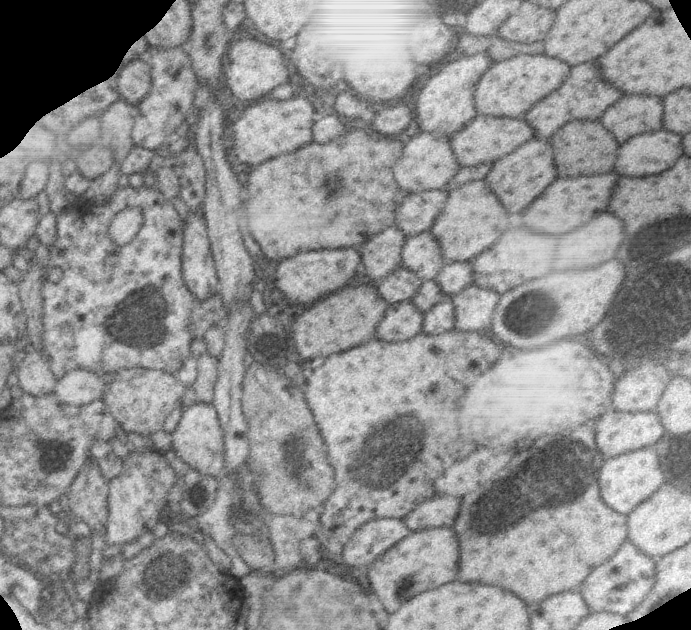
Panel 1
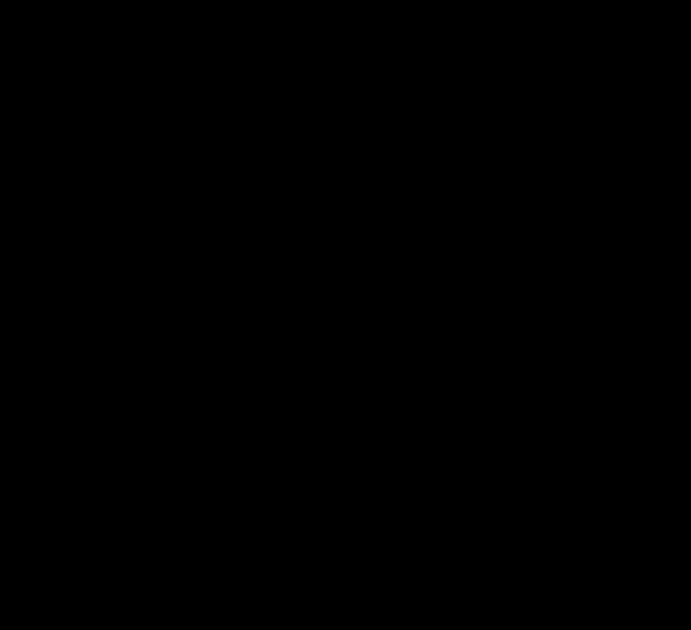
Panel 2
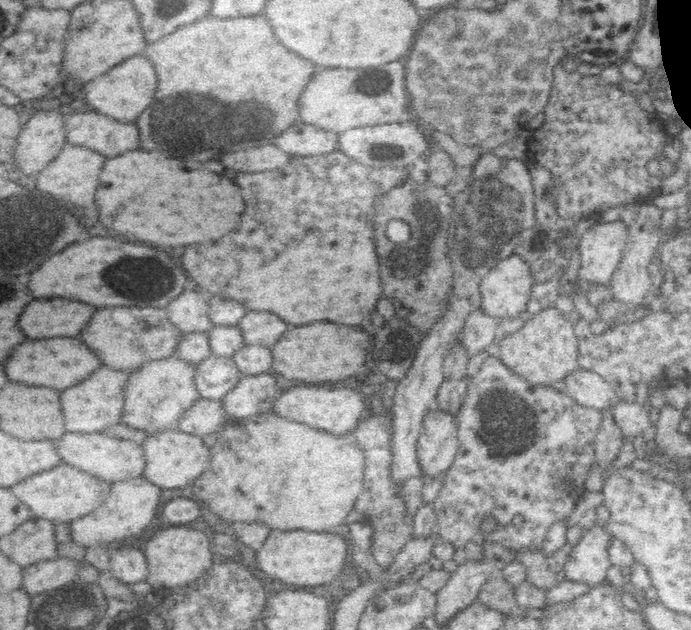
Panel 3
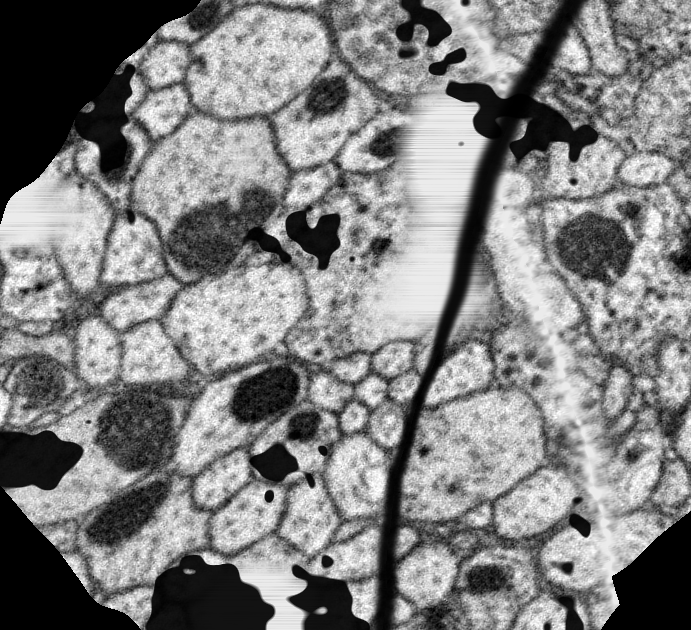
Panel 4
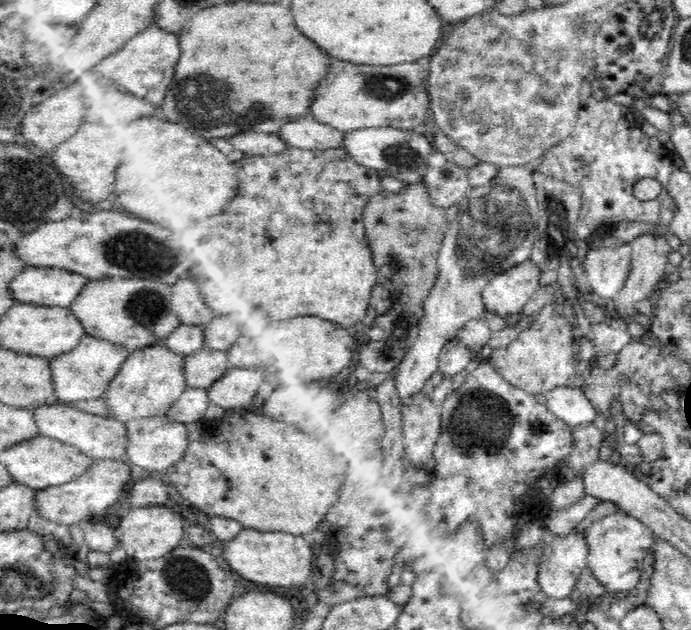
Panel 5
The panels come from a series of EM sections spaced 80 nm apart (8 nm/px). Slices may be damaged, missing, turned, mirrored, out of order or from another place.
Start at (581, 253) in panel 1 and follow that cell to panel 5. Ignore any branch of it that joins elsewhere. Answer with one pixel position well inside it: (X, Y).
(60, 288)

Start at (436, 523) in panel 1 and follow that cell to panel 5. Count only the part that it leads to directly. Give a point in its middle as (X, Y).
(305, 133)

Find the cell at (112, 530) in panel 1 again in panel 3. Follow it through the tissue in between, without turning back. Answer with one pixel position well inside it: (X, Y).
(603, 247)

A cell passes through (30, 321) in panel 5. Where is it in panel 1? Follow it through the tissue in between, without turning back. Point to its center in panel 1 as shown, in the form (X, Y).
(564, 204)

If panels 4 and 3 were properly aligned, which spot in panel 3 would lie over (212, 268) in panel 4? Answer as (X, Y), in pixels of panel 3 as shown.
(169, 149)

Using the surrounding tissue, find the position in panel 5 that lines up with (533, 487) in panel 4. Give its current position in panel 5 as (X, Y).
(286, 544)

